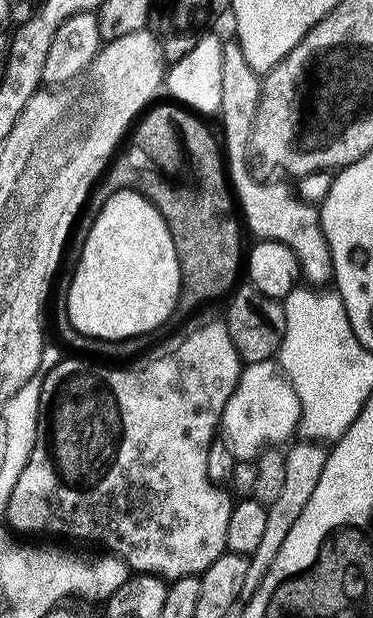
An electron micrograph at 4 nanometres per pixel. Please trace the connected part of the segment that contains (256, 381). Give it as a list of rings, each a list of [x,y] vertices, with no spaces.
[[[273,360],[261,361],[260,363],[246,365],[242,370],[242,374],[238,376],[236,387],[232,391],[232,395],[222,412],[220,433],[221,436],[222,433],[226,436],[224,438],[225,444],[237,460],[249,461],[257,458],[267,447],[281,446],[281,441],[287,440],[286,442],[289,442],[291,440],[289,437],[295,436],[298,421],[301,417],[300,399],[290,385],[290,380],[280,372],[279,366]]]

